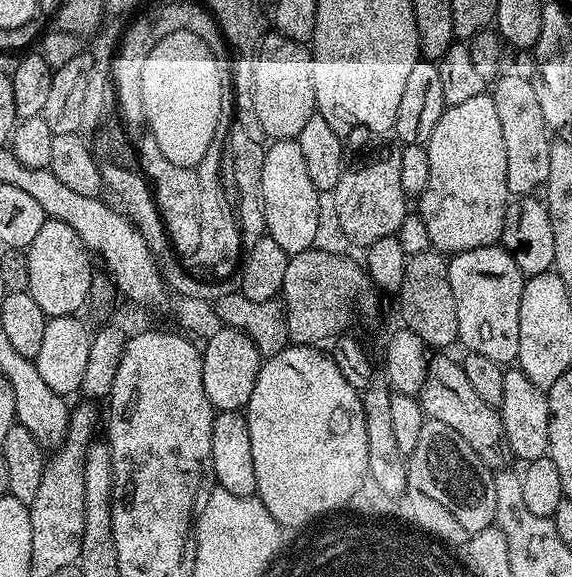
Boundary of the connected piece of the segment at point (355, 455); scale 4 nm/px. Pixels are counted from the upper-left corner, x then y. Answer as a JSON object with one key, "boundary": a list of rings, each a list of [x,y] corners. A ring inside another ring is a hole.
{"boundary":[[[289,345],[285,350],[282,350],[276,356],[265,359],[258,373],[258,379],[256,380],[256,388],[252,388],[252,396],[248,400],[248,404],[244,407],[244,413],[246,419],[248,420],[248,436],[252,440],[252,464],[256,468],[256,484],[258,485],[258,493],[256,497],[263,502],[266,506],[268,512],[275,518],[278,523],[283,521],[286,522],[300,522],[302,519],[310,518],[310,515],[318,513],[320,510],[326,510],[326,507],[334,506],[334,503],[342,502],[342,499],[346,499],[347,495],[351,494],[351,491],[358,486],[359,479],[363,478],[367,474],[366,469],[368,468],[368,432],[366,431],[366,413],[362,407],[363,395],[359,391],[355,390],[352,384],[348,384],[344,376],[341,375],[340,368],[337,367],[337,364],[334,363],[331,355],[324,352],[321,354],[321,349],[312,347],[312,346],[296,346]]]}

